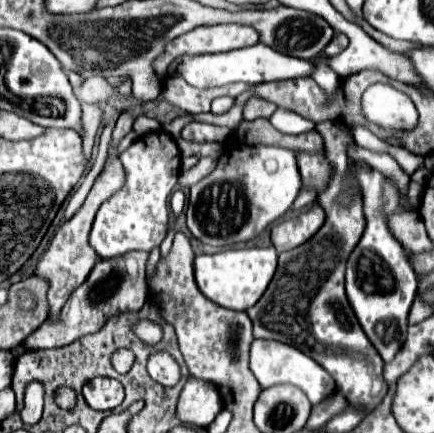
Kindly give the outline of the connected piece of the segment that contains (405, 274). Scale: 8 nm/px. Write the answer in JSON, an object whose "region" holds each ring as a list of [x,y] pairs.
{"region":[[[363,166],[359,170],[359,184],[363,188],[363,204],[365,204],[365,218],[367,218],[367,228],[355,250],[351,252],[347,260],[347,272],[345,272],[345,290],[349,304],[371,340],[371,344],[377,348],[381,358],[389,362],[401,344],[405,342],[405,332],[407,332],[407,316],[411,302],[415,300],[417,294],[417,276],[413,272],[413,266],[409,262],[407,252],[403,246],[391,236],[387,224],[385,224],[385,214],[381,212],[381,188],[383,188],[383,174]]]}

